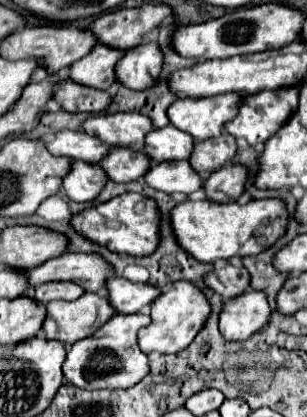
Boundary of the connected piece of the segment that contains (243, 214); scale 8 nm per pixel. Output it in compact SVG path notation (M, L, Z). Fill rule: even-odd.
M267 198L267 200L251 200L247 204L221 204L209 200L197 202L181 202L171 210L171 224L175 236L183 250L187 250L199 262L215 262L219 258L231 256L253 256L277 242L287 232L289 212L283 200Z

